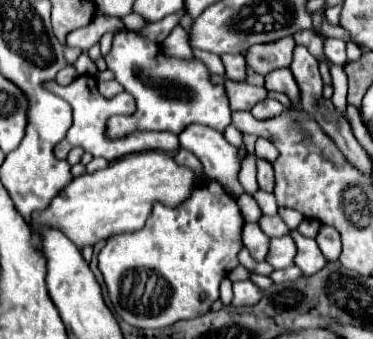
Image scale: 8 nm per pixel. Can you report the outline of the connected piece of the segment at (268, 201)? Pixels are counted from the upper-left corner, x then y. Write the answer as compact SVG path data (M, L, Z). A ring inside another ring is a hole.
M257 190L253 194L253 198L259 204L259 208L261 208L263 214L269 214L269 216L277 214L277 202L275 202L275 196L273 194L265 194L263 190Z

